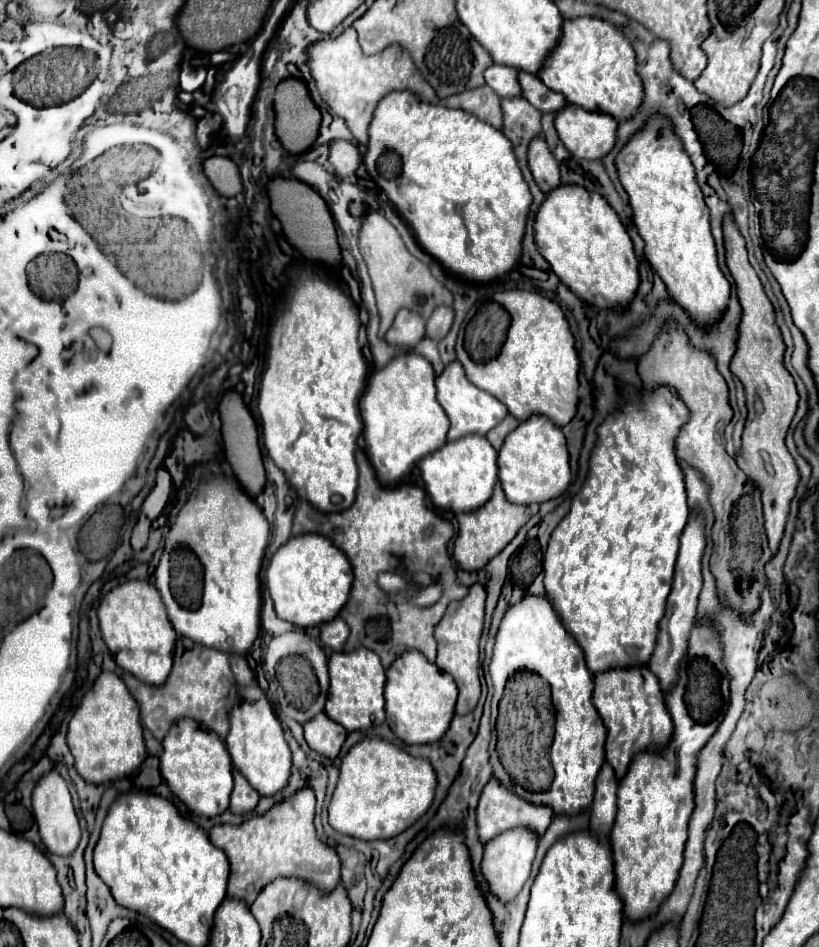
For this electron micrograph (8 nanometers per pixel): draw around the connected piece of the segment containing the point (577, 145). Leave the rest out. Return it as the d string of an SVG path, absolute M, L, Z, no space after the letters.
M566 103L554 115L554 127L566 149L578 159L602 159L616 141L616 119Z

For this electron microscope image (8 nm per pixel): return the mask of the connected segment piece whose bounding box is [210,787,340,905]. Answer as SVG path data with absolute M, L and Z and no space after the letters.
M312 787L298 789L288 799L272 805L264 815L254 815L242 825L214 825L210 841L222 849L230 861L228 895L244 899L248 905L256 899L262 887L278 875L298 875L312 881L324 891L332 891L340 881L340 859L334 847L322 843L314 829L314 791Z

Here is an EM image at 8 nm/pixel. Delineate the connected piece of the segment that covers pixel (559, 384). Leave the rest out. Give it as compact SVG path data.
M518 289L494 293L492 299L510 313L512 323L498 357L482 363L474 363L470 359L462 341L464 333L460 331L456 355L458 361L464 365L468 379L482 391L488 391L498 401L502 401L508 411L518 417L518 421L540 413L550 417L558 427L564 427L566 421L572 421L572 417L576 415L580 361L574 347L574 337L570 333L570 325L560 305L538 293Z

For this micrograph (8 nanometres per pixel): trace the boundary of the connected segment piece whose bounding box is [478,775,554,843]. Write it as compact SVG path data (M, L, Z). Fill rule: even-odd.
M492 775L490 781L486 783L486 787L480 795L480 803L478 803L478 835L480 835L480 841L486 843L486 841L490 841L490 837L496 837L498 833L504 833L506 829L512 829L514 825L528 825L528 829L534 829L534 833L544 835L544 831L548 829L548 825L552 821L552 815L554 815L552 807L534 805L534 803L518 797Z

